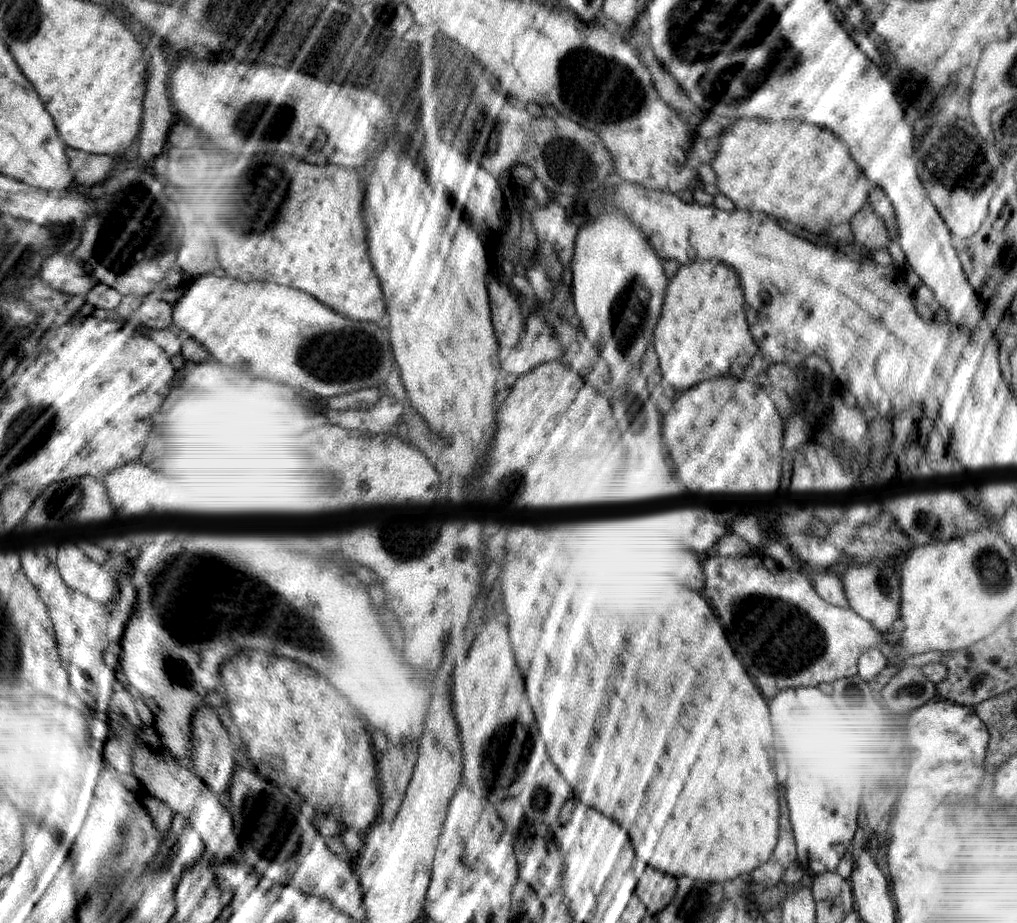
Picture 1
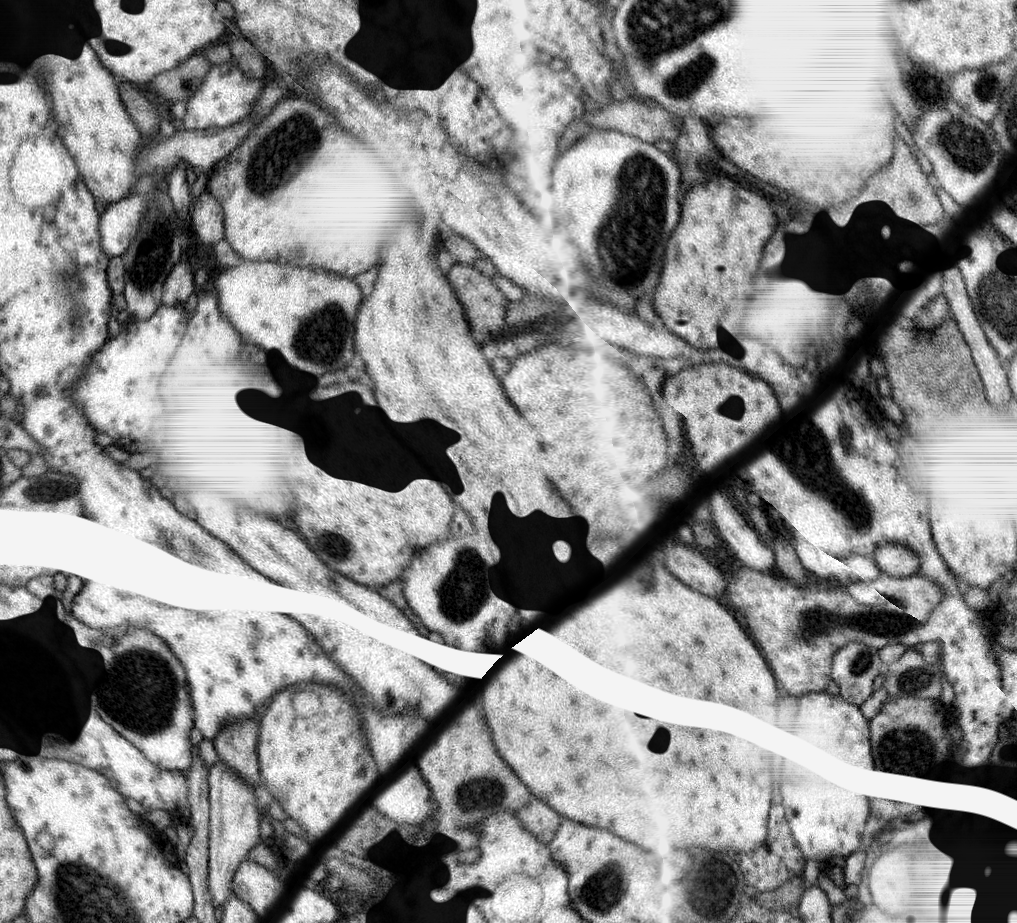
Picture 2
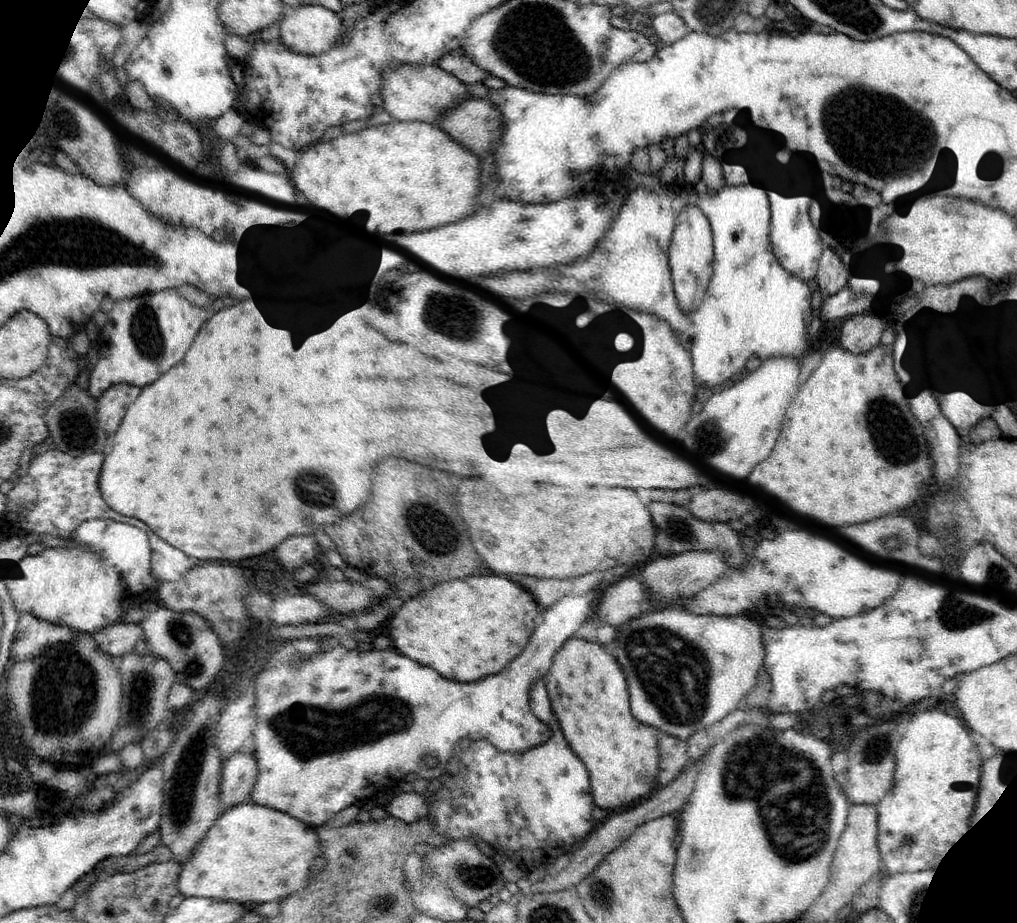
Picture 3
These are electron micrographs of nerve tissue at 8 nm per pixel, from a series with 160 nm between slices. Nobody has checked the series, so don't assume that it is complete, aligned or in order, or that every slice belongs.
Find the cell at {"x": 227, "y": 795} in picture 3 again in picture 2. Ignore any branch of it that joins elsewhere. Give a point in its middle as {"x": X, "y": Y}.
{"x": 900, "y": 562}

